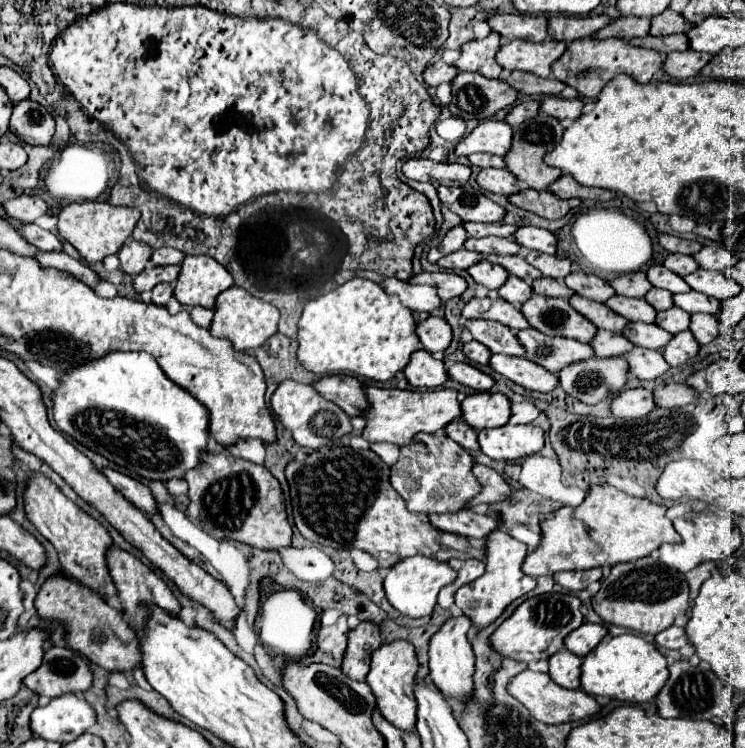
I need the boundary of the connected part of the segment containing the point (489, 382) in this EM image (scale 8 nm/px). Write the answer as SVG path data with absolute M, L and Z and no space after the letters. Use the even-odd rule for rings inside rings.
M456 362L448 368L448 374L450 378L454 378L456 382L464 384L464 386L470 386L478 392L488 392L492 386L494 386L494 378L484 374L482 370L470 366L470 364L464 364L464 362Z

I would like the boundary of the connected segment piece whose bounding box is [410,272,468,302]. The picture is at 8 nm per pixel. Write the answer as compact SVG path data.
M420 272L416 276L410 278L414 284L430 284L438 288L438 296L446 302L450 298L456 298L460 294L464 294L464 290L468 288L468 282L454 274L454 272Z

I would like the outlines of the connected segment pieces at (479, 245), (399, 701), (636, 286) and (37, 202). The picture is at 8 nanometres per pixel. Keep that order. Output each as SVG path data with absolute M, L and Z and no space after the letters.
M496 236L468 238L464 248L480 252L482 256L488 256L488 254L520 254L520 250L522 250L522 246L516 244L514 238L496 238Z
M396 640L382 644L378 650L372 652L370 660L370 672L366 676L366 682L372 688L372 694L376 694L376 704L382 712L382 716L394 724L400 730L410 732L416 724L416 700L414 700L414 678L418 670L418 660L414 654L414 646L406 640Z
M642 270L626 274L626 276L618 276L610 284L616 290L616 294L632 296L632 298L642 298L652 288L652 284L646 278L646 272L642 272Z
M20 196L10 202L4 202L4 208L10 218L16 218L24 224L34 222L48 212L48 204L40 196Z

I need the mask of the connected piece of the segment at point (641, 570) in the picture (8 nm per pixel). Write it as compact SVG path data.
M634 560L626 564L616 564L608 578L602 578L600 592L592 598L594 612L606 622L630 628L640 634L658 634L674 624L676 616L688 612L690 592L682 572L664 566L662 562L646 564L644 560Z

